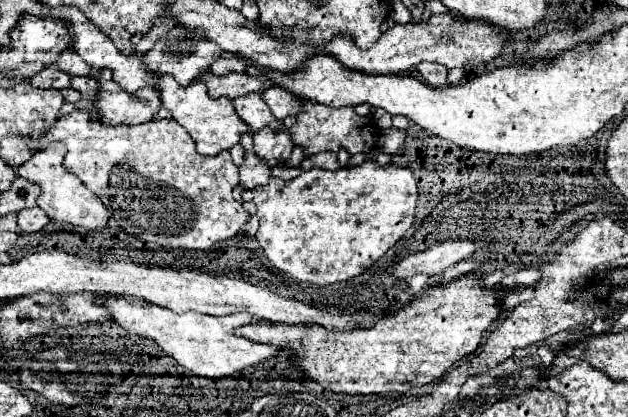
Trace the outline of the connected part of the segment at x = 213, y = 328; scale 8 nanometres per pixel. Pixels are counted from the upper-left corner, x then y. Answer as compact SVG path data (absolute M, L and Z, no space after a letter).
M124 295L110 297L106 301L106 305L108 305L114 321L118 321L124 329L128 329L136 337L148 337L148 339L156 341L164 349L164 353L174 357L176 363L182 365L192 375L210 377L210 379L232 377L234 373L238 373L246 367L252 367L256 363L262 363L262 361L276 357L280 351L278 347L254 343L246 337L236 335L238 327L252 323L252 321L258 321L248 313L210 317L210 315L186 311L186 313L178 315L166 307L148 303L148 301L138 299L138 297L124 297Z

